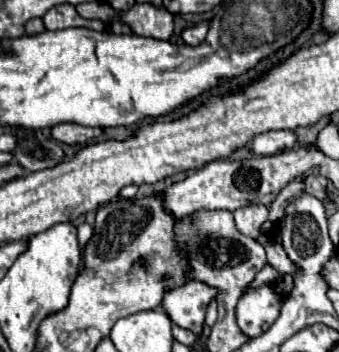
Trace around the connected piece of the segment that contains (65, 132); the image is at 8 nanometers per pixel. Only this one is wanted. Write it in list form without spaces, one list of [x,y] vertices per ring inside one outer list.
[[[60,123],[60,125],[52,127],[52,135],[54,135],[54,139],[58,139],[62,143],[86,145],[90,139],[96,137],[96,129],[94,127],[76,125],[76,123]]]

